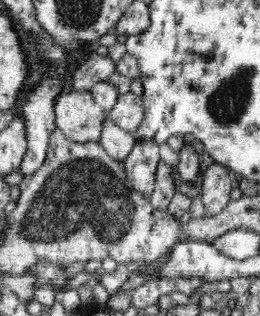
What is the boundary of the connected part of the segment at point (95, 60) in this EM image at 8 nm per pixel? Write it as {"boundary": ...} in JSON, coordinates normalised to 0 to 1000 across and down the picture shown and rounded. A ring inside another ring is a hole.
{"boundary":[[[362,165],[273,231],[273,256],[254,285],[281,291],[346,288],[362,263],[415,253],[442,231],[442,206],[446,196],[427,177],[396,177]]]}

